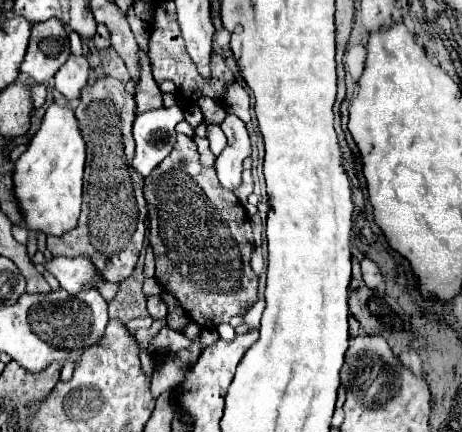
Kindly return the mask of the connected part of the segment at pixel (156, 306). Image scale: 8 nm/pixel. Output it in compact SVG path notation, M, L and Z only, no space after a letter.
M149 296L147 298L147 310L155 320L163 320L167 316L167 304L161 300L161 296Z

